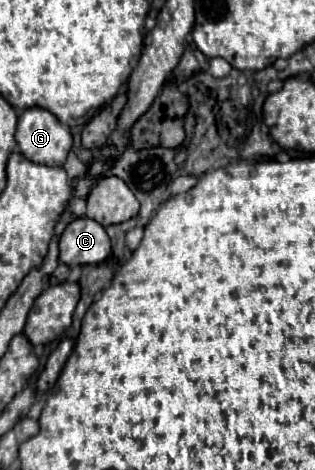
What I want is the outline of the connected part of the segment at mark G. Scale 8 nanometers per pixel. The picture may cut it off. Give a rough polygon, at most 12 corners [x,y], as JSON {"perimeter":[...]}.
{"perimeter":[[28,108],[16,142],[30,162],[62,166],[72,136],[52,112]]}

